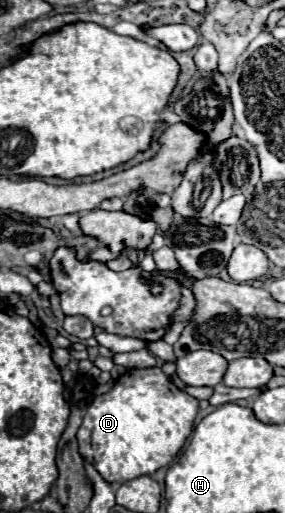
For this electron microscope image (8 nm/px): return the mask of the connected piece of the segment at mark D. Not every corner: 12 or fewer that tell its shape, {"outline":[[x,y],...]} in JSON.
{"outline":[[161,368],[95,396],[79,452],[107,484],[169,466],[199,402]]}

